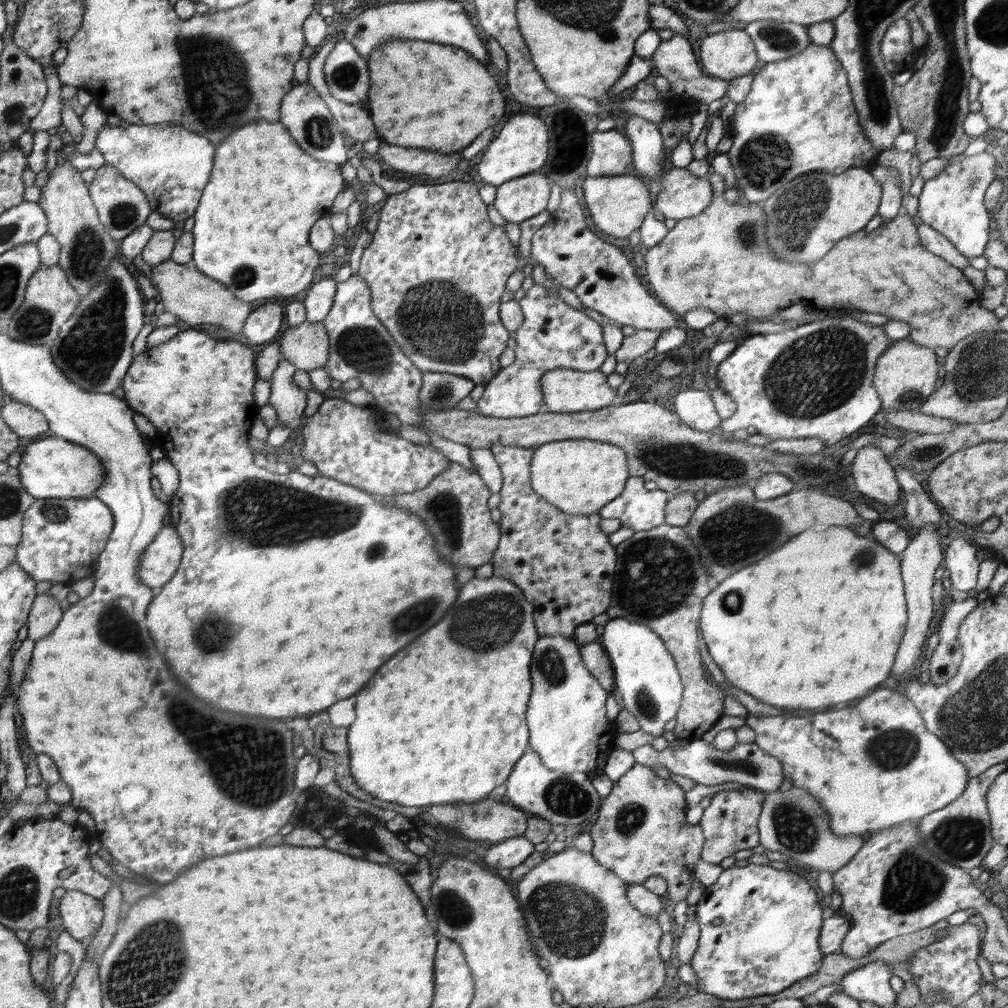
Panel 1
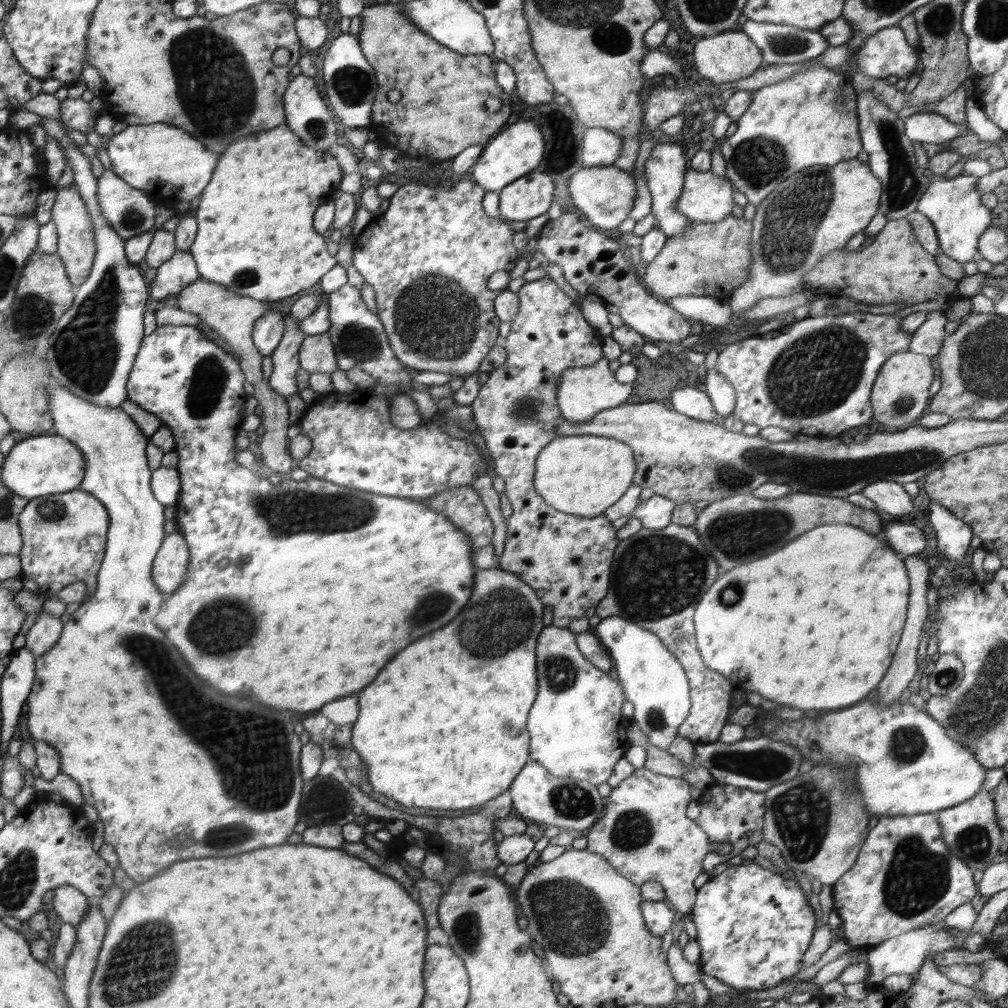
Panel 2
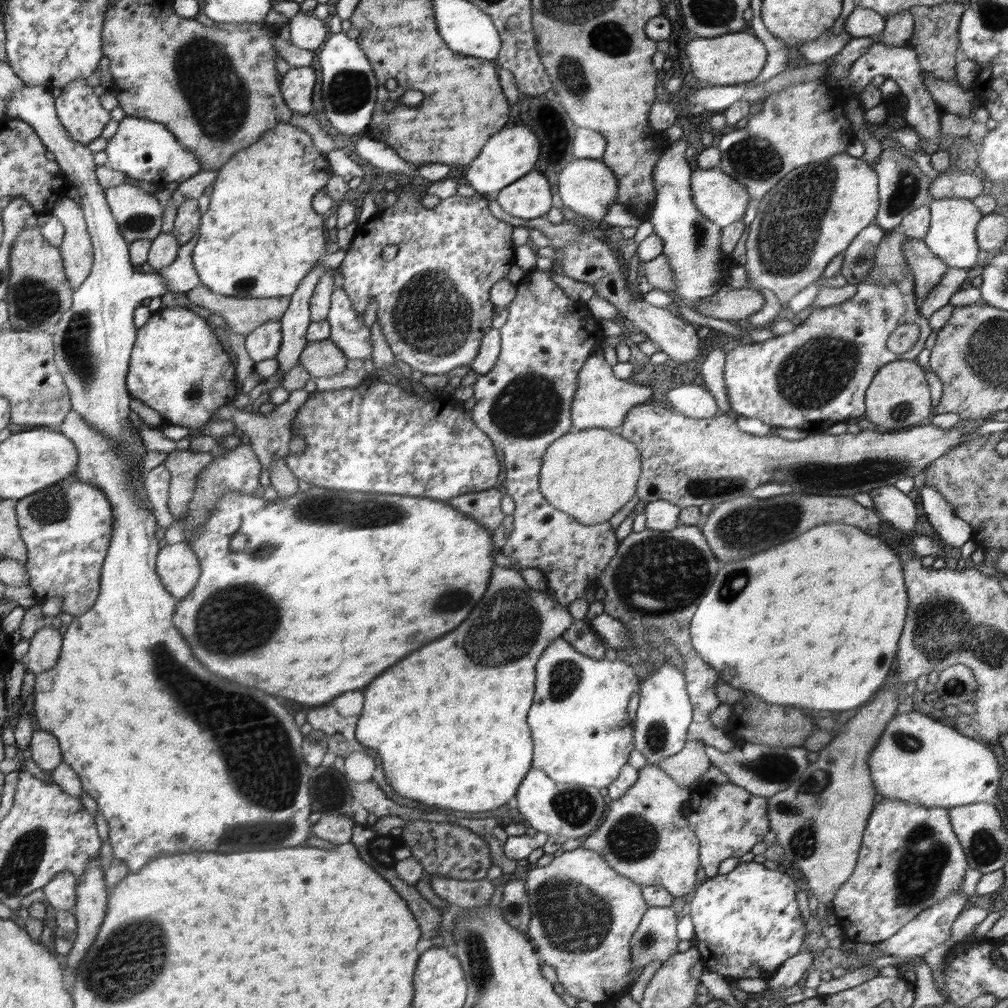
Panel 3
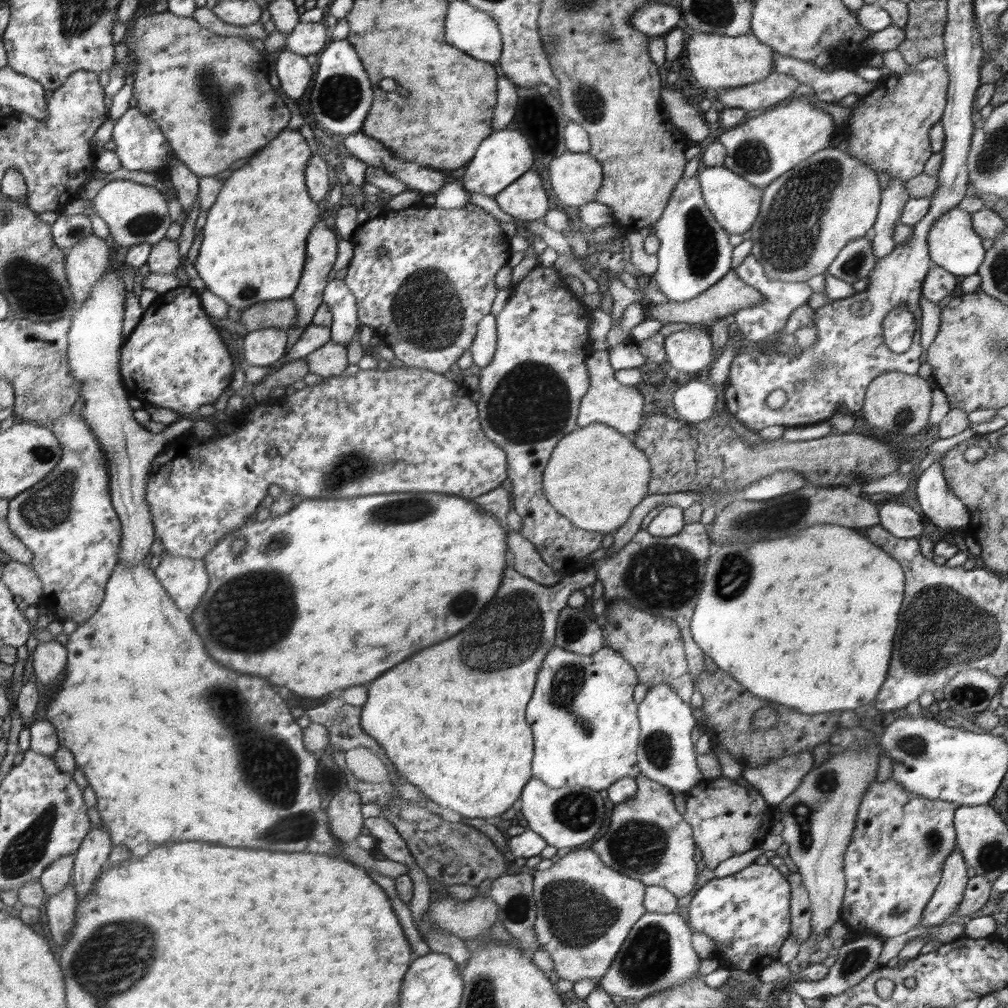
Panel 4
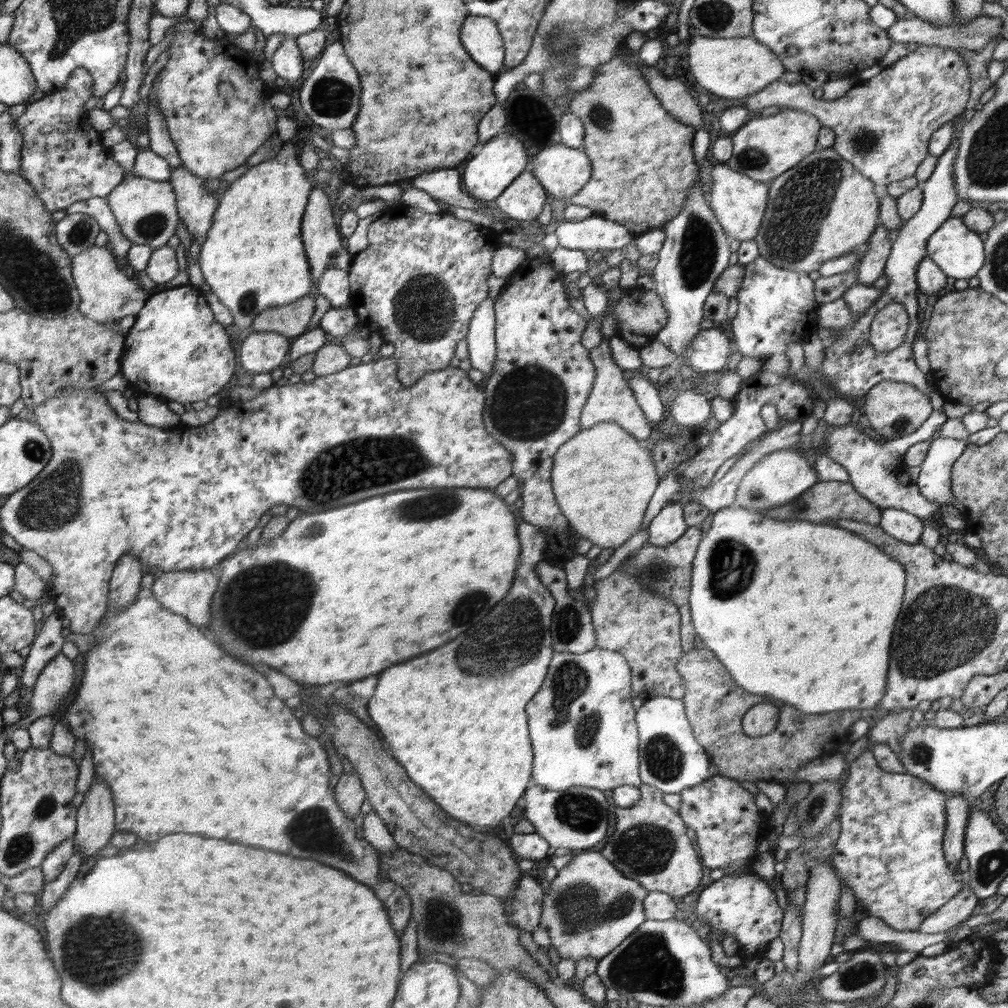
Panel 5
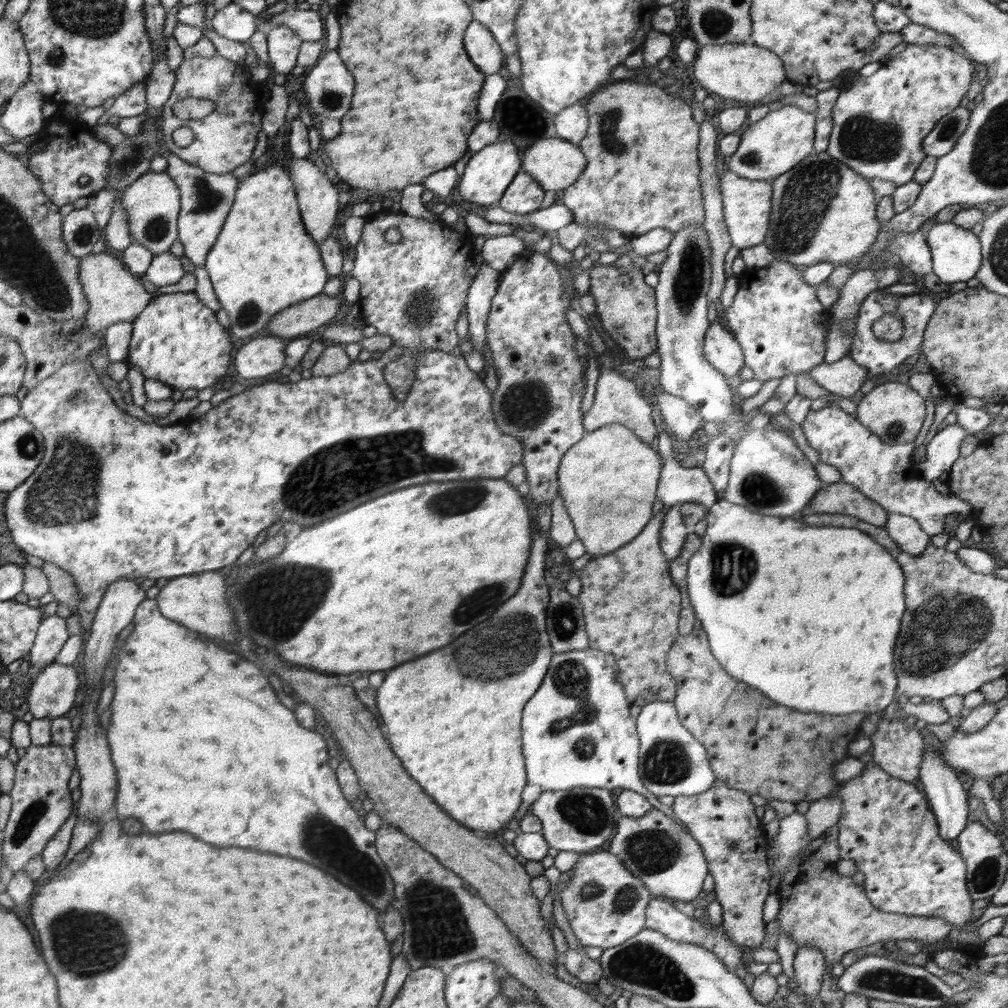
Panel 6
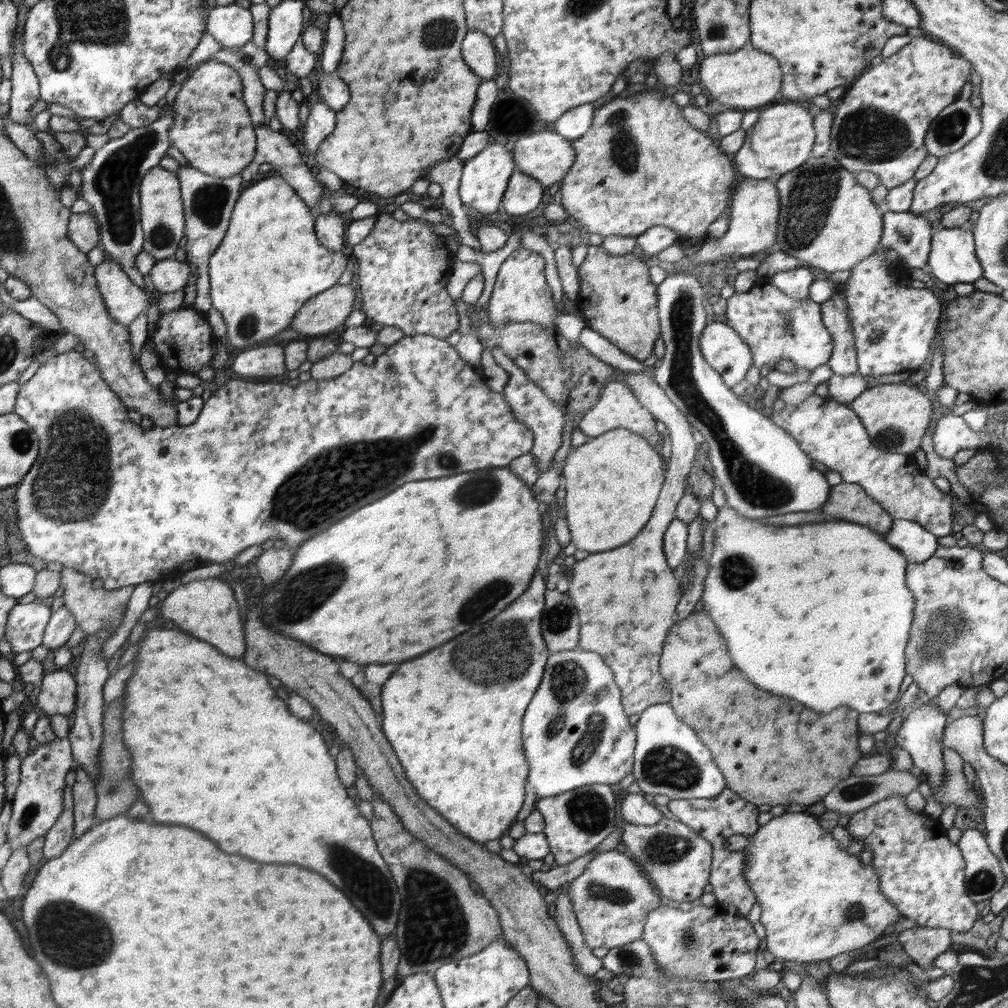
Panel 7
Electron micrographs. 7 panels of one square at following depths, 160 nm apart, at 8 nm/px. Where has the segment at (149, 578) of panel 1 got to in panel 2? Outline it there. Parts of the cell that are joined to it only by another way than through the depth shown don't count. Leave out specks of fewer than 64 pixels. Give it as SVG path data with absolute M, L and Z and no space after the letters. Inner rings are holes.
M180 533L165 536L153 562L153 582L164 594L174 592L183 583L189 567L189 548Z

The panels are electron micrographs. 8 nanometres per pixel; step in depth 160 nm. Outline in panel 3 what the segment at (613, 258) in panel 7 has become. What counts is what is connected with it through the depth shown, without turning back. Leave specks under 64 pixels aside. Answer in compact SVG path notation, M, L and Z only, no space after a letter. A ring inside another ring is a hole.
M722 285L716 294L695 301L698 311L708 318L737 321L756 314L766 304L766 297L747 287Z

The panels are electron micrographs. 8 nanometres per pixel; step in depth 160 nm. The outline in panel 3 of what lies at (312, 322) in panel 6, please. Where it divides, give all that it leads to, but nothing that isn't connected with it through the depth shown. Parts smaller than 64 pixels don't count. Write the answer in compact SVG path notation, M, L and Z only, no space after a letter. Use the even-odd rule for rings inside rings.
M202 284L189 290L186 296L192 304L219 314L232 336L247 336L265 322L279 321L292 301L290 297L234 298L232 295L216 294Z

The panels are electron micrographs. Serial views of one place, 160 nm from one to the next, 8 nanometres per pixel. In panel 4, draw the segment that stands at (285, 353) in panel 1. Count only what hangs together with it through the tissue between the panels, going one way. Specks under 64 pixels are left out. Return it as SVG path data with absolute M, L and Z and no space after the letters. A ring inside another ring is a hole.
M330 341L303 359L307 362L310 373L328 378L340 375L340 372L348 366L348 350L340 343Z

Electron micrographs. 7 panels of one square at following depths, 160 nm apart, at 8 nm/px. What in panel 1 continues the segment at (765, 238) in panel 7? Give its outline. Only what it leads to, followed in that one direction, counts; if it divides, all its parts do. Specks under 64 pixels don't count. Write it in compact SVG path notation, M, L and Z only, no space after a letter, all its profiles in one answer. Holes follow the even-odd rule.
M670 166L659 180L660 192L654 197L654 209L665 218L681 221L700 214L714 198L707 177L698 177L688 169Z

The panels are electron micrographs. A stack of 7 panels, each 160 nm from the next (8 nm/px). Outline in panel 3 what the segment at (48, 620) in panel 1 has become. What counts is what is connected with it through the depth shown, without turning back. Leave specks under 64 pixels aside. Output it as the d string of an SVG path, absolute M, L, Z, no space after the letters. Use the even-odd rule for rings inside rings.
M44 627L29 640L25 655L27 669L35 675L52 670L61 656L62 636L53 627Z

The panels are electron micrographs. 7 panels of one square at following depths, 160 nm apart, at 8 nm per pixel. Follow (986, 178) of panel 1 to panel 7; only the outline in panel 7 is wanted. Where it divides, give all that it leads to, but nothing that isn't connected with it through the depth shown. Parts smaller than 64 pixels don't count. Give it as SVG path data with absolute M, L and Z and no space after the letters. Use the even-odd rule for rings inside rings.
M966 227L943 228L932 235L927 261L932 274L948 285L974 283L983 269L975 254L975 238Z

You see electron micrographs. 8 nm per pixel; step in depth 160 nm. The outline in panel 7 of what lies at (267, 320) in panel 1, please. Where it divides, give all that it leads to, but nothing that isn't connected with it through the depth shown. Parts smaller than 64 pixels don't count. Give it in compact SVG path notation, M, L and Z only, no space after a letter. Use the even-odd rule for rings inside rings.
M282 343L263 344L243 351L232 362L234 372L244 376L276 376L284 372Z

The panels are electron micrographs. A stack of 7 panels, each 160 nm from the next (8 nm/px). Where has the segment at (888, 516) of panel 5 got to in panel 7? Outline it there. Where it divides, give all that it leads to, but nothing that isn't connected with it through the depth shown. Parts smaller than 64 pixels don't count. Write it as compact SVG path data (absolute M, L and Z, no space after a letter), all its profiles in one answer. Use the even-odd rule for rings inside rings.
M895 519L891 529L883 535L885 541L896 547L908 562L924 562L939 545L937 536L911 520Z

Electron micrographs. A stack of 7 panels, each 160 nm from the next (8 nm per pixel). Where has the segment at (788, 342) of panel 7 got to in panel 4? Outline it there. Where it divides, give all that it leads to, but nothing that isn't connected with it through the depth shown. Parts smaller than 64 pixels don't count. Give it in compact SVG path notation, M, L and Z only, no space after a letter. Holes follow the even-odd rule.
M752 254L735 270L740 280L761 292L763 296L763 301L760 304L743 308L734 314L740 332L742 332L744 339L746 338L750 342L768 341L776 337L784 328L792 311L805 304L813 293L812 288L806 282L782 282L775 278L768 278Z

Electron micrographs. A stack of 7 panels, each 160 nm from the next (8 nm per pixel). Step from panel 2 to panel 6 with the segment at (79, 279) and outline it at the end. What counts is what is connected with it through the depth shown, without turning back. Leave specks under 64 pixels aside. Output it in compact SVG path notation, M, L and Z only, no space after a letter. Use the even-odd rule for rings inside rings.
M109 251L101 254L90 254L82 257L80 281L82 292L88 301L85 321L93 333L103 332L111 324L120 321L136 321L144 312L148 302L152 300L148 292L144 292L142 284L130 274L116 256L110 256Z

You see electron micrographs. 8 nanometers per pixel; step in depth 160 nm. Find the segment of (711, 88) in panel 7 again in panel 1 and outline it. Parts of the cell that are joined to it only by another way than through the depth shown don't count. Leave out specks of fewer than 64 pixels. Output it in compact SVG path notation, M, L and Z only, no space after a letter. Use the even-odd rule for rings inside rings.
M744 29L708 35L700 45L698 64L704 74L724 80L744 76L761 66L755 44Z

